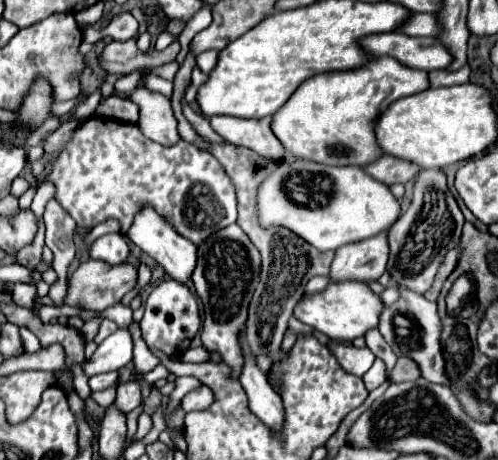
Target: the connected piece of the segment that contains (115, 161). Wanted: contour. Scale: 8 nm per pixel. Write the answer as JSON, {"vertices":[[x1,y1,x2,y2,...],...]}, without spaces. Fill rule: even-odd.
{"vertices":[[107,117,85,119,75,131,75,137,67,143,67,147,53,163,53,171,47,179,51,179,57,187,55,199,67,209,67,213,77,221,79,227,87,229,109,217,115,217,121,221,121,231,127,233,133,215,147,203,153,205,175,227,179,235,187,237,195,245,207,239,213,231,237,221,235,187,231,185,231,179,227,177,223,165,219,165,219,161,211,153,195,149,195,145,183,139,173,147,163,147,143,137,135,123,121,123]]}

